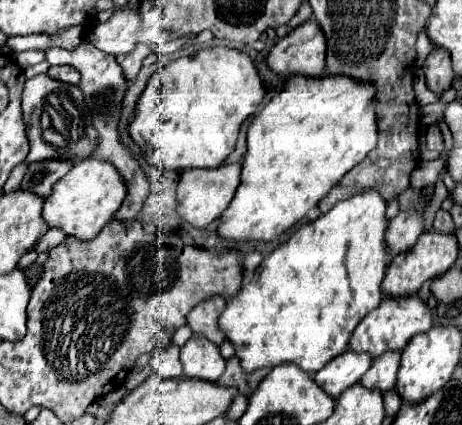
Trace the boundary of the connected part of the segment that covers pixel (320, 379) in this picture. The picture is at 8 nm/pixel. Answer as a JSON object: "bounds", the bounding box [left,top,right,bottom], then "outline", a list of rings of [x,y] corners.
{"bounds":[314,349,372,399],"outline":[[[348,349],[340,357],[336,357],[336,361],[324,365],[324,369],[314,375],[314,381],[330,397],[336,399],[342,391],[360,381],[360,377],[368,371],[368,365],[372,365],[372,357],[368,357],[366,353],[352,353]]]}

